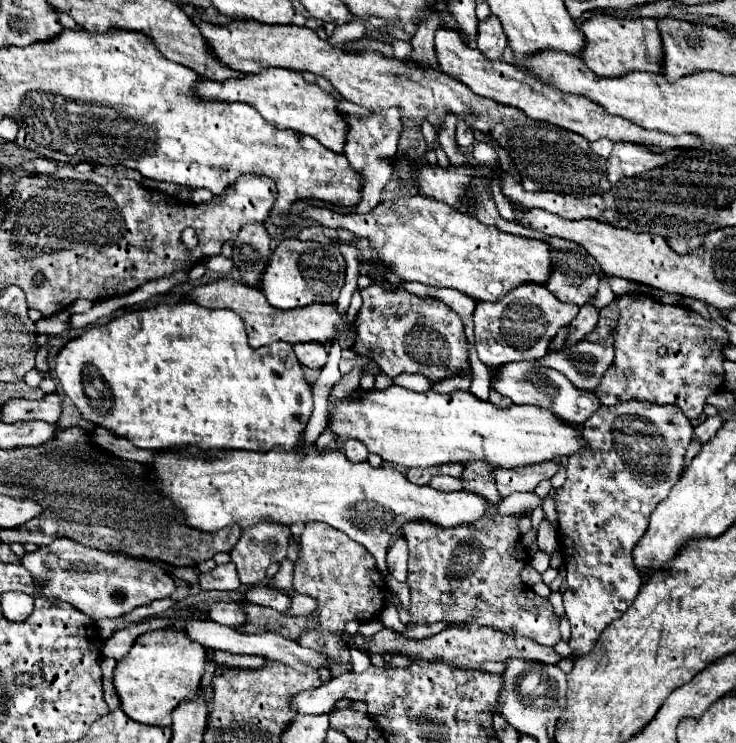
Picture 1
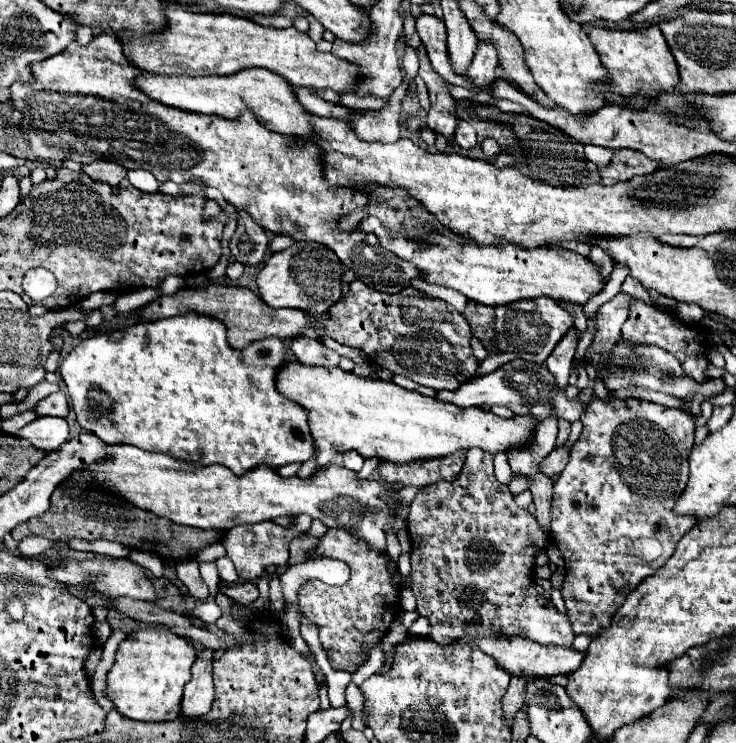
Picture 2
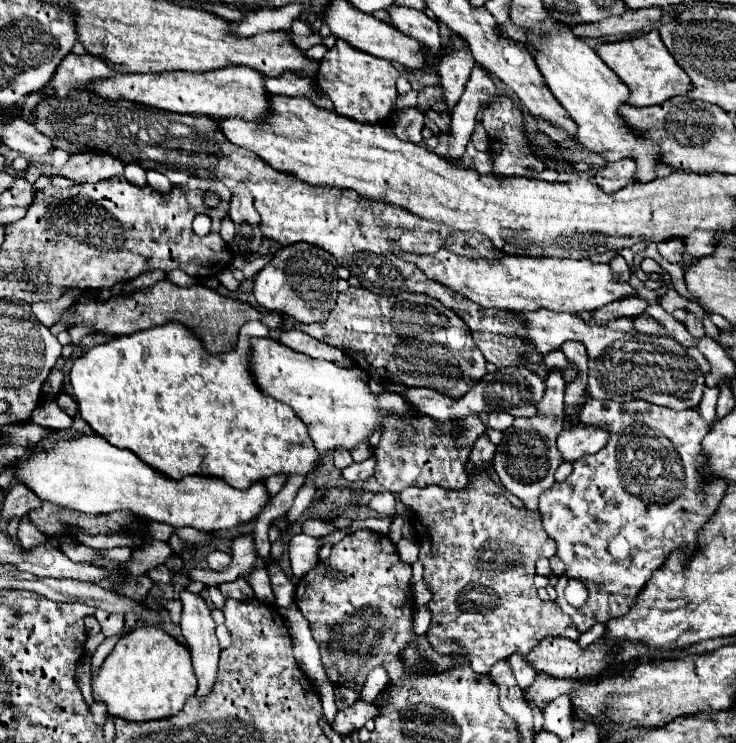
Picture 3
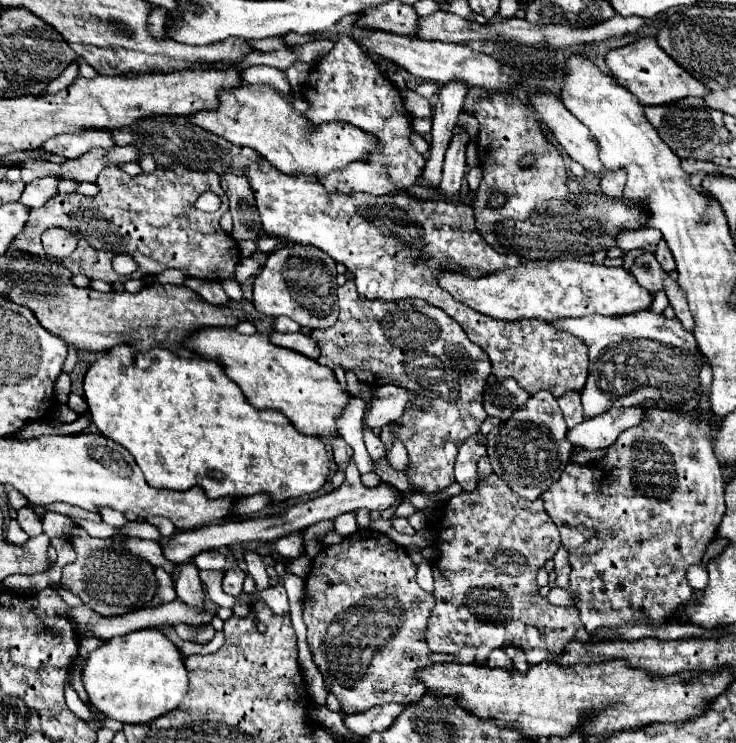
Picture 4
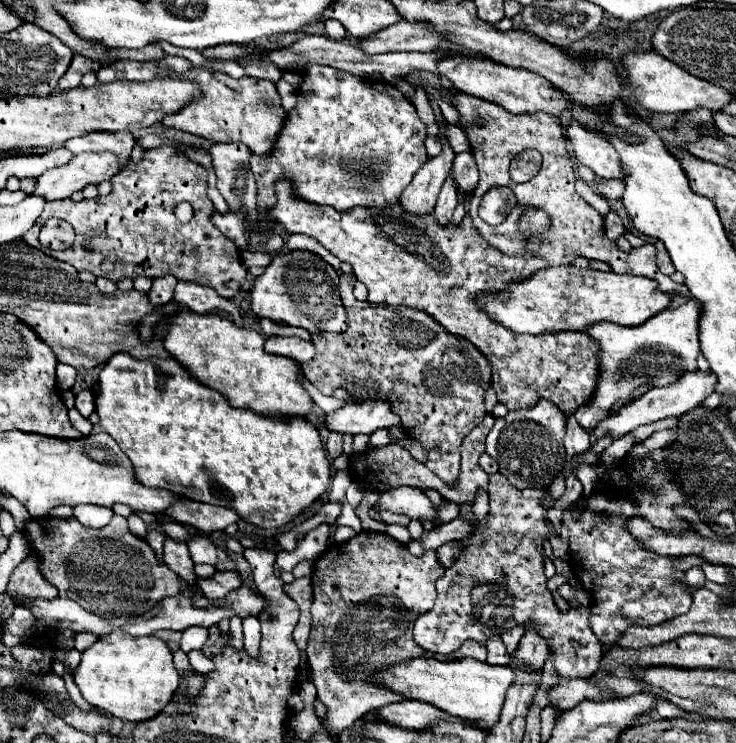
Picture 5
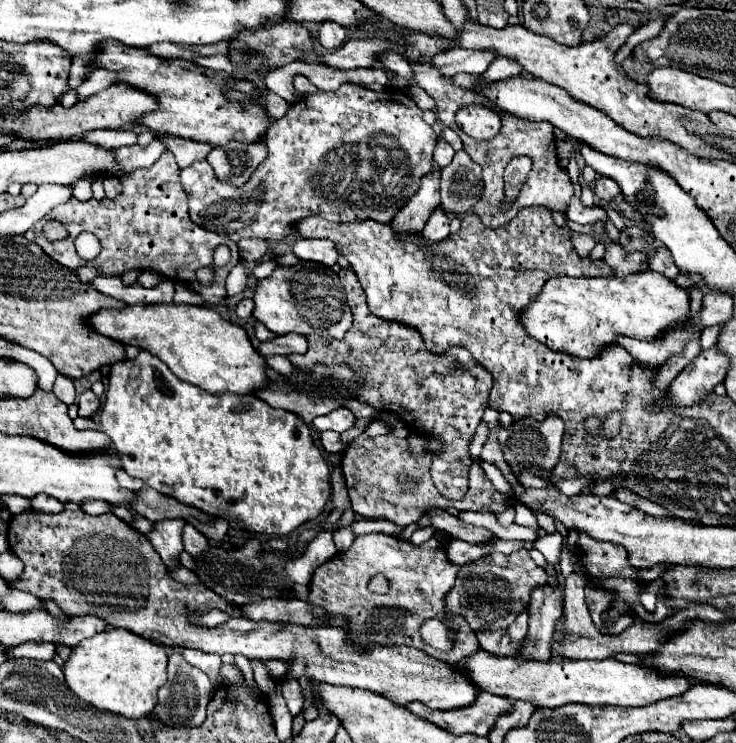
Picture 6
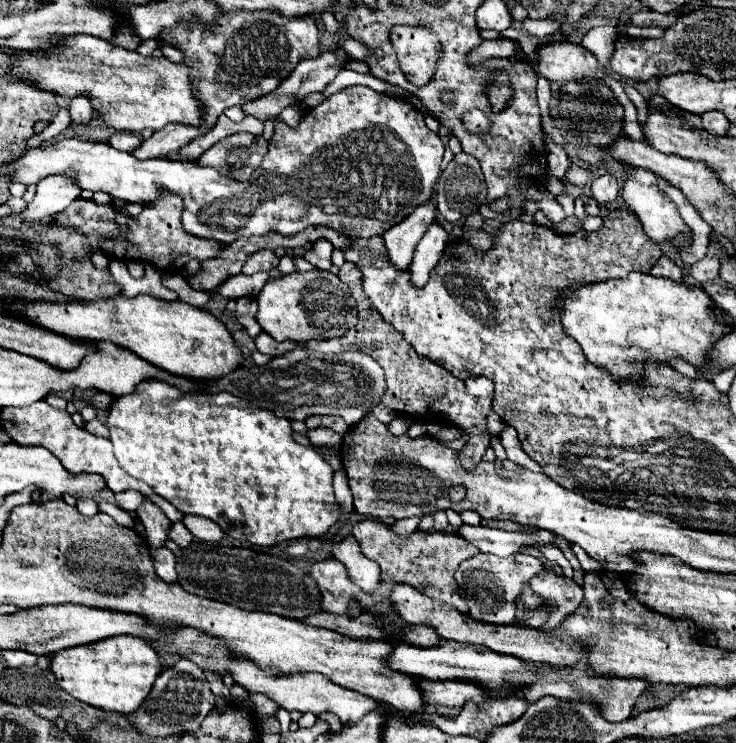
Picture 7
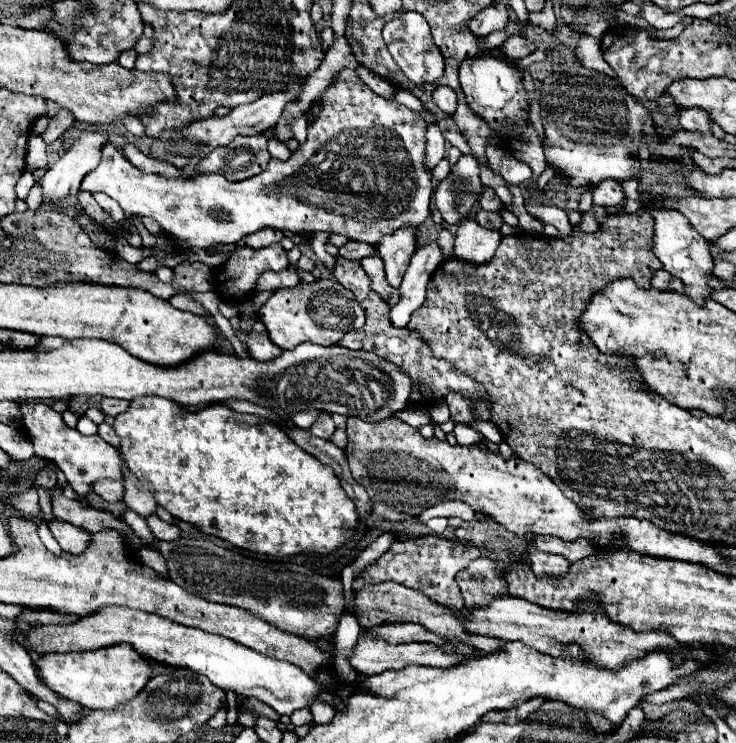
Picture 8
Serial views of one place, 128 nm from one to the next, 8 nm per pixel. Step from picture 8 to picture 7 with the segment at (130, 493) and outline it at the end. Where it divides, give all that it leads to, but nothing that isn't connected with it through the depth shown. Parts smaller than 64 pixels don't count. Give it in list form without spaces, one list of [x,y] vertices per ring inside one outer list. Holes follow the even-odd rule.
[[[146,500],[142,504],[142,508],[138,508],[136,514],[138,514],[138,520],[144,524],[146,540],[150,544],[150,548],[154,548],[154,550],[164,548],[164,542],[168,540],[168,532],[172,528],[172,522],[166,518],[166,514],[150,500]]]

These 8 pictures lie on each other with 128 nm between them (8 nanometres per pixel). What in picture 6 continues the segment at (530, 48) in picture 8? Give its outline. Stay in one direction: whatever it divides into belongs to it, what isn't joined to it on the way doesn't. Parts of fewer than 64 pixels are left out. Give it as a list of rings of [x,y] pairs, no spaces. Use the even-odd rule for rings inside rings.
[[[450,48],[434,56],[432,64],[444,74],[444,76],[454,76],[458,72],[468,72],[468,74],[480,74],[488,68],[488,64],[494,60],[492,52],[484,50],[462,50],[462,48]]]

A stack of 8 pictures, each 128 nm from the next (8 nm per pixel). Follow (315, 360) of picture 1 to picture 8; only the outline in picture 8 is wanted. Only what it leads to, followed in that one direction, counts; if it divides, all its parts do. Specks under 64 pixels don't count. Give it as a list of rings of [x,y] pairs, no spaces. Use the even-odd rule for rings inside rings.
[[[260,320],[250,330],[250,334],[246,338],[246,348],[248,348],[250,356],[256,360],[272,360],[282,354],[282,350],[276,344],[272,344],[272,340]]]

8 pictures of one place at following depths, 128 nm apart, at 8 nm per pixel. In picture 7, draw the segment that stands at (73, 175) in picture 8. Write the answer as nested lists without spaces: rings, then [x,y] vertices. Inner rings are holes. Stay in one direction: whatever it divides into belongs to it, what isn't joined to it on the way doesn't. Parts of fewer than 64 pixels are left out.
[[[48,176],[38,182],[36,196],[32,204],[22,212],[22,220],[26,224],[38,224],[52,220],[54,214],[66,210],[72,200],[76,200],[80,188],[72,184],[68,176]]]

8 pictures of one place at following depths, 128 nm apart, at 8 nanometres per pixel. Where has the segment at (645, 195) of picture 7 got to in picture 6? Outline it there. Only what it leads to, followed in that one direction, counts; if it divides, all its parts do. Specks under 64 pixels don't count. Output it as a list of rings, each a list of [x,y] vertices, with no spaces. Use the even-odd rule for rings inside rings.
[[[580,142],[580,156],[600,176],[608,176],[608,178],[616,180],[618,186],[622,188],[626,202],[632,204],[632,196],[636,196],[636,192],[640,192],[640,188],[644,188],[644,176],[646,176],[644,164],[602,154],[602,152],[594,150],[592,146],[588,146],[586,142]]]

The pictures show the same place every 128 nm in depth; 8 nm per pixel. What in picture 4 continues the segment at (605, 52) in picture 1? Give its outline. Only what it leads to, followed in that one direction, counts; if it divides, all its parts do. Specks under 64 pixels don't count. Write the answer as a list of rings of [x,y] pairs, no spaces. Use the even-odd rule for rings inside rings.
[[[642,38],[638,42],[632,42],[628,46],[622,48],[614,48],[606,54],[606,64],[610,68],[610,72],[614,74],[614,78],[628,88],[642,106],[660,106],[660,104],[668,104],[672,100],[678,98],[686,98],[686,96],[698,96],[702,98],[704,92],[708,92],[704,88],[704,84],[700,84],[696,78],[692,78],[684,68],[680,68],[656,42],[656,38]]]

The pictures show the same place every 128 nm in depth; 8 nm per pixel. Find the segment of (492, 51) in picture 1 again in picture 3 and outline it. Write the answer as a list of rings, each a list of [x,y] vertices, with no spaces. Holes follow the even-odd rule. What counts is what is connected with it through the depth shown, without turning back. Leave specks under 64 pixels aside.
[[[480,64],[472,68],[472,76],[464,88],[462,98],[452,110],[452,124],[450,124],[450,152],[448,156],[452,160],[462,158],[466,144],[470,142],[470,136],[476,126],[476,114],[482,106],[490,104],[496,98],[496,86],[490,78],[490,72],[484,70]]]

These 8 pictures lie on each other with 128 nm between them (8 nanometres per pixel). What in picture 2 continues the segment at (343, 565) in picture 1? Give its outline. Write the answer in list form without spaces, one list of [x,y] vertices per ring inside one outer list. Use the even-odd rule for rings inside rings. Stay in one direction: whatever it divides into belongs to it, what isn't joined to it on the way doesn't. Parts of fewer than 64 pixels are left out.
[[[328,530],[322,538],[318,538],[318,546],[308,550],[306,560],[314,560],[318,556],[336,558],[350,566],[350,580],[344,586],[330,586],[324,582],[308,580],[300,588],[298,602],[302,606],[304,616],[318,628],[320,644],[328,654],[328,660],[332,668],[336,670],[350,670],[356,672],[356,668],[364,662],[360,656],[360,644],[366,642],[368,646],[374,646],[390,628],[390,622],[396,618],[400,610],[398,592],[392,590],[390,576],[388,576],[388,556],[380,556],[380,552],[372,552],[370,548],[364,548],[360,540],[352,540],[348,532],[344,530]],[[378,566],[378,578],[374,568]],[[378,580],[378,588],[376,588]],[[366,620],[366,622],[364,622]]]

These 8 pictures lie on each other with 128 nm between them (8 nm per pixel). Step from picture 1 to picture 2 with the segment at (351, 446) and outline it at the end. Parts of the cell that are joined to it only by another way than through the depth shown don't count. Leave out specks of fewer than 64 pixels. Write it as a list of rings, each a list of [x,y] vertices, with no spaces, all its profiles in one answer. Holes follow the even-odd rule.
[[[350,450],[350,452],[346,452],[344,456],[342,456],[342,464],[346,466],[346,468],[350,468],[350,470],[360,470],[362,468],[362,464],[364,464],[364,458],[358,454],[358,452],[354,452],[354,450]]]

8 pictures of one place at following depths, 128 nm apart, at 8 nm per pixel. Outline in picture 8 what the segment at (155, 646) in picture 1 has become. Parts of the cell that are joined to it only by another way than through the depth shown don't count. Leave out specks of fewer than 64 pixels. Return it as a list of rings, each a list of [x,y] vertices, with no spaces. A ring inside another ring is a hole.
[[[114,644],[108,648],[84,652],[44,654],[38,660],[38,668],[50,690],[90,710],[112,710],[120,704],[130,702],[152,678],[150,660],[140,656],[134,648],[130,648],[130,644]]]

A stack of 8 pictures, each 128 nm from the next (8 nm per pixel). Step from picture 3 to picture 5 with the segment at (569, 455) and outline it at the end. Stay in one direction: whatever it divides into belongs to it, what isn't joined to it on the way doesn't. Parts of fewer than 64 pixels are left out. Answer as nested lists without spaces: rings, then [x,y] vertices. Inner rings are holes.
[[[700,370],[690,372],[688,376],[684,376],[684,380],[680,380],[680,384],[672,384],[672,388],[652,388],[644,396],[634,400],[632,404],[626,404],[618,412],[606,416],[596,428],[590,430],[590,436],[594,440],[602,440],[602,438],[618,440],[642,424],[650,424],[650,422],[656,422],[656,420],[662,420],[668,416],[686,414],[686,412],[694,410],[702,400],[706,400],[706,396],[710,396],[714,392],[714,384],[716,384],[716,376],[712,376],[712,372],[700,372]]]

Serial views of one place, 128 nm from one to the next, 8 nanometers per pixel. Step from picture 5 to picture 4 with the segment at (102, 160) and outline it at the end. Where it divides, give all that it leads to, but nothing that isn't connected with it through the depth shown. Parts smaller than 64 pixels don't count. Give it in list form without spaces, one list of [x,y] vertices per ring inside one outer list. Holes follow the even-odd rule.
[[[42,178],[42,180],[36,180],[36,182],[30,182],[26,184],[22,196],[20,196],[20,204],[28,206],[28,208],[40,208],[46,204],[48,198],[52,198],[58,190],[56,190],[56,178]]]

